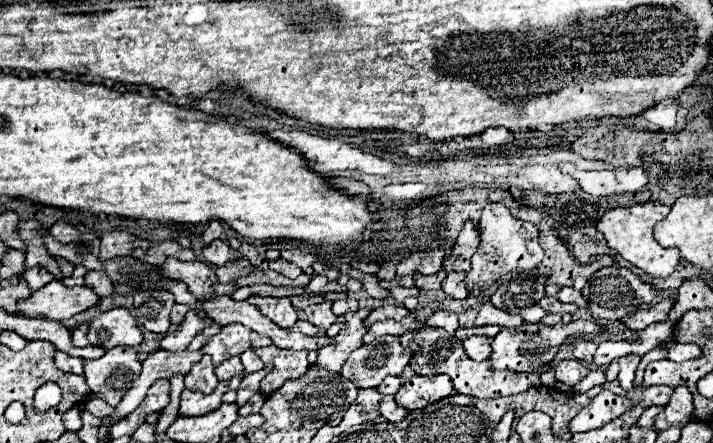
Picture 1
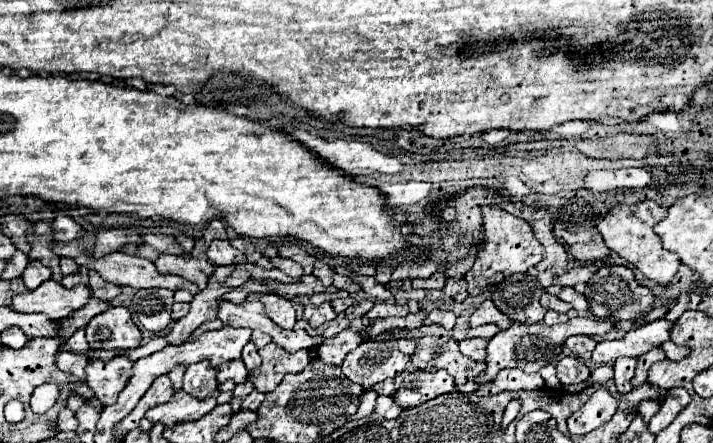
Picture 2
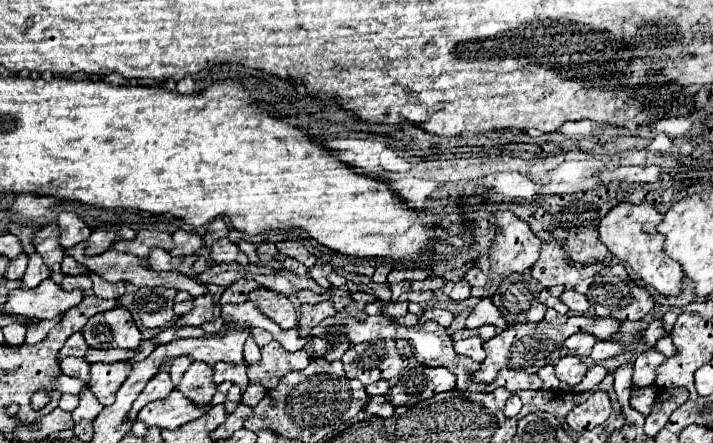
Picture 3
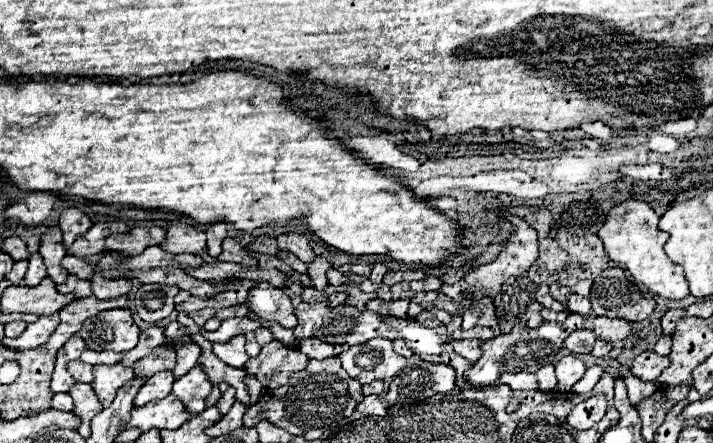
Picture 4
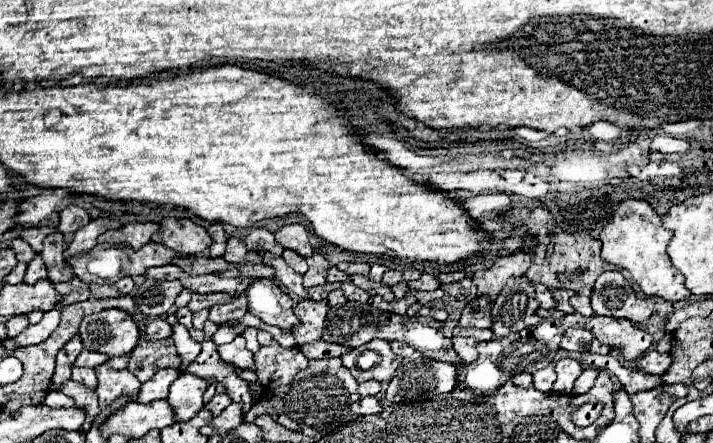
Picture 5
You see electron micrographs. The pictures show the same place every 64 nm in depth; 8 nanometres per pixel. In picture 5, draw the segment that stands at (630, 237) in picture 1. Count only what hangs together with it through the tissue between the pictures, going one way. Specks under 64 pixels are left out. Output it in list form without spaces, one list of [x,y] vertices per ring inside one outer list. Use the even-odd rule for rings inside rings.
[[[624,200],[600,234],[602,260],[628,270],[646,296],[660,296],[670,302],[684,300],[690,296],[690,292],[684,286],[684,276],[672,268],[670,256],[666,252],[670,240],[672,232],[664,228],[660,216],[646,200]]]

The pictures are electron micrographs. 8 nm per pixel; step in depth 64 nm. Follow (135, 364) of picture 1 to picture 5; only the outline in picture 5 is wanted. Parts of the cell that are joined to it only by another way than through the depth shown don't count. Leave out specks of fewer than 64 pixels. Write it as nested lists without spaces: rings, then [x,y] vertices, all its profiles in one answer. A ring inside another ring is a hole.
[[[98,366],[96,376],[98,376],[96,394],[100,398],[102,410],[106,410],[114,400],[118,400],[122,396],[136,400],[136,396],[140,394],[142,382],[128,370],[112,370],[112,368],[108,370],[104,366]]]

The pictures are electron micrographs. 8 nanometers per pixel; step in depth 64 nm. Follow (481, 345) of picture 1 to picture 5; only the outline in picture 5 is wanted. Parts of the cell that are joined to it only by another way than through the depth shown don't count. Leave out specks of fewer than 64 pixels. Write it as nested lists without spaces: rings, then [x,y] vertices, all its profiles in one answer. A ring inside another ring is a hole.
[[[454,336],[452,344],[454,344],[456,354],[460,356],[460,366],[470,364],[470,362],[476,360],[476,356],[478,356],[478,352],[476,352],[476,340],[464,338],[464,336]]]

